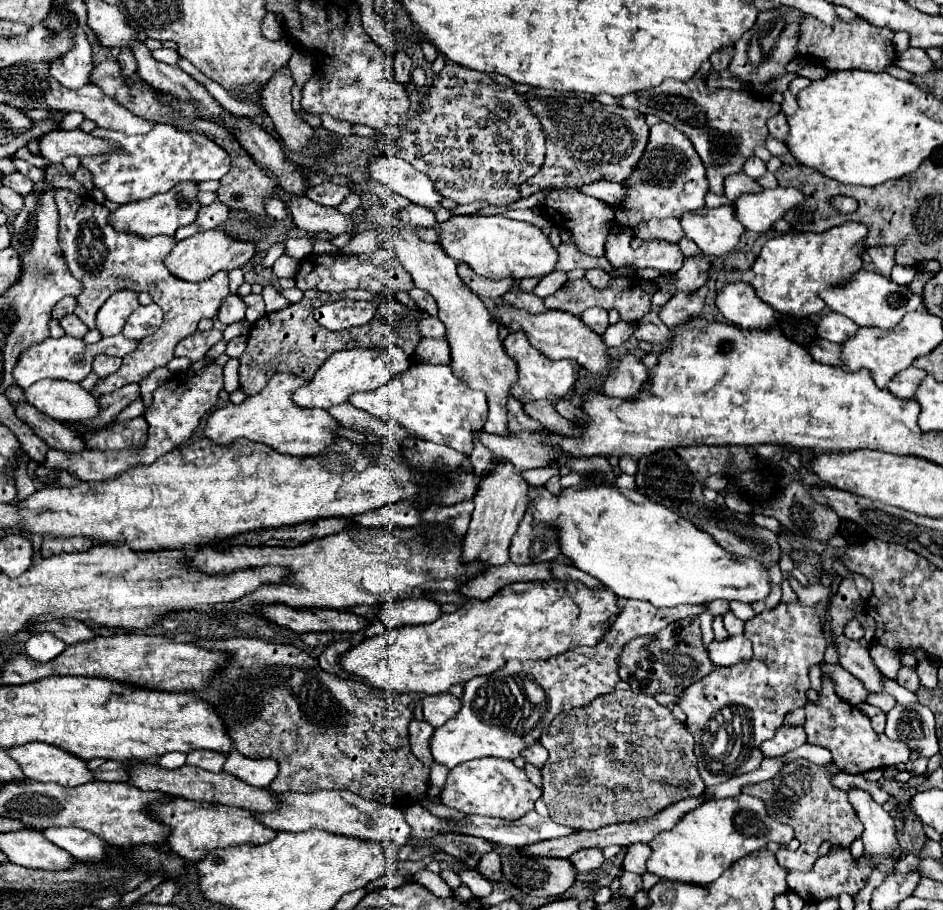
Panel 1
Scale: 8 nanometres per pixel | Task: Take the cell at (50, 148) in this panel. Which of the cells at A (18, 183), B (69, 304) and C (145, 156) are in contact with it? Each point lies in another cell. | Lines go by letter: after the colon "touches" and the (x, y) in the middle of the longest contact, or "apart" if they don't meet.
A: apart
B: apart
C: touches (105, 152)

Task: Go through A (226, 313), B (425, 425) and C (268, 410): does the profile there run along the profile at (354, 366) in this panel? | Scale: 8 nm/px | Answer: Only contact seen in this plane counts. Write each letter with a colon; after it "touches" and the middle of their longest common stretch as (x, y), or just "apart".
A: apart
B: touches (380, 385)
C: touches (301, 406)

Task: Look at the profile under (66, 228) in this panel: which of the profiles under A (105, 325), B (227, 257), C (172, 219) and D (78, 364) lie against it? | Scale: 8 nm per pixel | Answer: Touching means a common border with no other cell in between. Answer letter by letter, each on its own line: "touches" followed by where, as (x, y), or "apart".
A: touches (110, 297)
B: touches (184, 279)
C: touches (134, 233)
D: touches (137, 347)

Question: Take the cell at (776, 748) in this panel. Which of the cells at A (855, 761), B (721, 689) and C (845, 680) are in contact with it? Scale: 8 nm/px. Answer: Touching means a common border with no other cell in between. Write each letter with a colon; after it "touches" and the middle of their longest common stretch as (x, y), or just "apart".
A: touches (805, 734)
B: touches (765, 740)
C: apart

